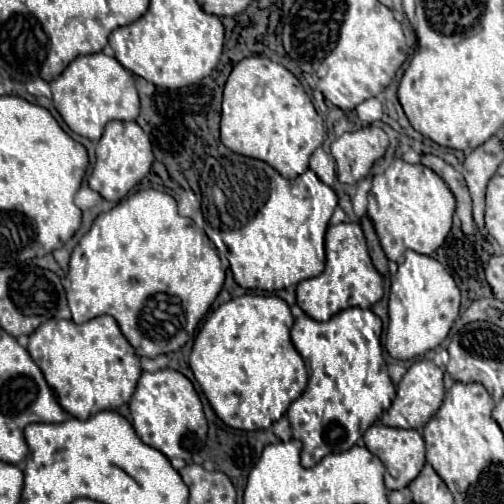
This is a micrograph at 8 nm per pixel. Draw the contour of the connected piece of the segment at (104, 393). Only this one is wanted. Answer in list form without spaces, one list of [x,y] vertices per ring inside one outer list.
[[[98,316],[84,324],[56,318],[48,320],[30,334],[28,352],[44,372],[60,406],[78,420],[128,404],[142,372],[134,348],[122,336],[112,316]]]

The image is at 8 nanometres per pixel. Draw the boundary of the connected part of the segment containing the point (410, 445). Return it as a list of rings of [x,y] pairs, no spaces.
[[[374,424],[366,430],[362,440],[364,440],[364,446],[374,456],[378,456],[380,462],[384,464],[384,468],[386,468],[384,482],[386,482],[388,490],[406,488],[406,484],[410,484],[424,466],[424,440],[416,430],[402,430],[402,428],[390,428],[390,426]]]

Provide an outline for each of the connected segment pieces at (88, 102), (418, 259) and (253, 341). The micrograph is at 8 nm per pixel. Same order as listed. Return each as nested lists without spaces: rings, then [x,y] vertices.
[[[104,52],[78,56],[58,78],[50,82],[50,88],[54,94],[54,106],[68,128],[94,142],[100,140],[104,126],[110,120],[130,122],[136,120],[140,112],[140,100],[132,76],[116,58],[106,56]]]
[[[406,250],[404,262],[392,278],[388,300],[386,350],[392,358],[410,360],[436,348],[450,332],[460,310],[460,290],[446,268],[430,256]]]
[[[244,294],[214,310],[198,330],[190,368],[216,416],[236,430],[270,428],[306,384],[308,370],[290,340],[294,318],[278,296]]]

